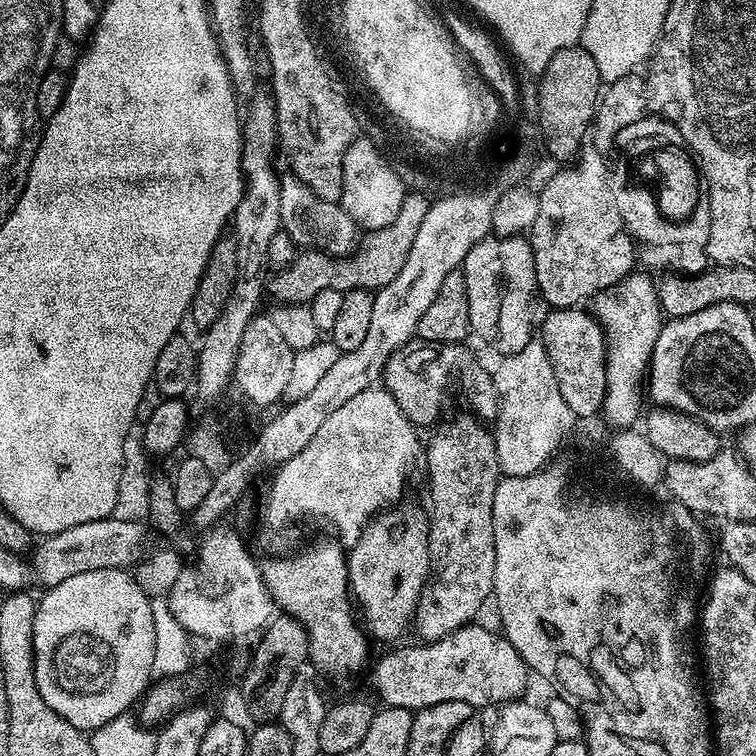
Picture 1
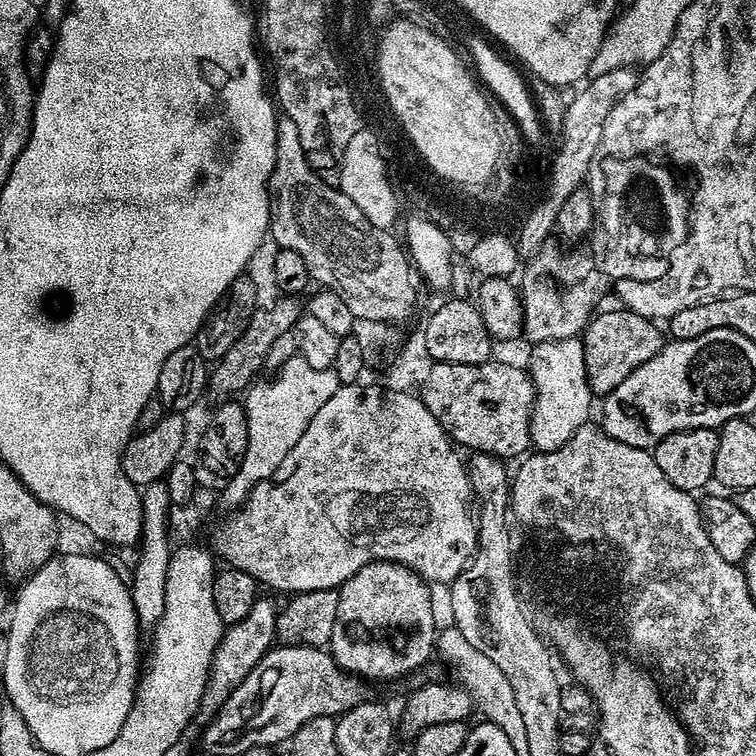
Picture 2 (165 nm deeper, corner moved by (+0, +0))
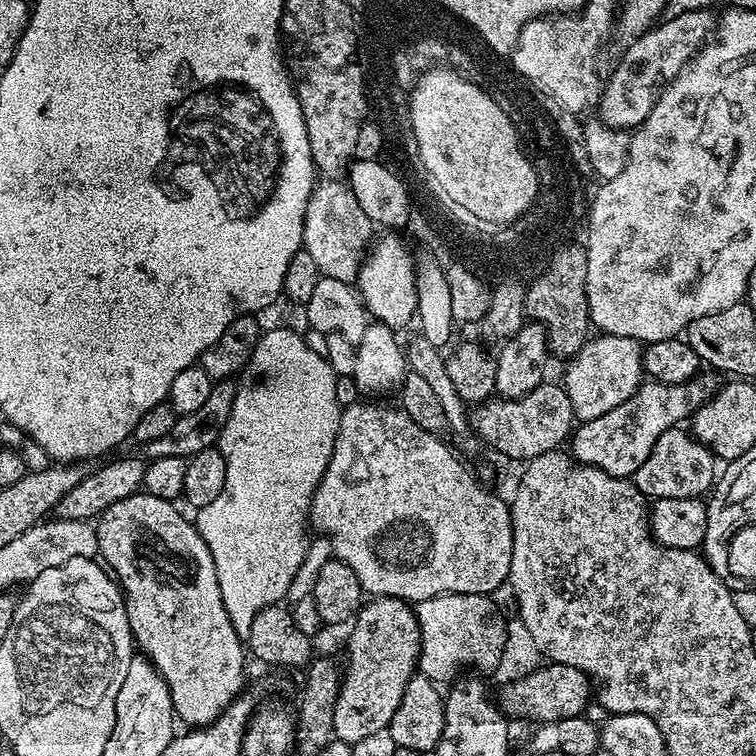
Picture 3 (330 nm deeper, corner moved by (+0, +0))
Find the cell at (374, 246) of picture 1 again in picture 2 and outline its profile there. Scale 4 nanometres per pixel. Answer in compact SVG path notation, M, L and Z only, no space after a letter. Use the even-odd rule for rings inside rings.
M281 295L278 299L280 300L274 301L269 308L257 307L246 330L242 330L242 338L238 338L238 342L234 342L234 346L226 350L221 360L211 365L210 375L207 377L207 399L223 402L239 397L261 375L259 372L265 371L267 355L270 354L275 339L295 329L302 315L301 301L295 295Z

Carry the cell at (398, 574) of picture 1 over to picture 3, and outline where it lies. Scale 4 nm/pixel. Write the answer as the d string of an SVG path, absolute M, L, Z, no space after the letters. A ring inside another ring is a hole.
M378 596L369 599L356 612L353 619L353 632L346 636L348 641L348 661L343 661L342 664L342 679L340 682L340 689L338 690L336 701L334 702L334 726L332 727L332 735L335 739L346 742L347 744L357 744L362 742L362 738L366 738L369 734L375 734L377 730L389 727L394 718L394 710L398 710L398 702L402 702L402 694L406 690L406 686L412 675L417 671L417 664L420 656L420 626L416 620L416 614L413 605L406 600L399 600L393 596Z

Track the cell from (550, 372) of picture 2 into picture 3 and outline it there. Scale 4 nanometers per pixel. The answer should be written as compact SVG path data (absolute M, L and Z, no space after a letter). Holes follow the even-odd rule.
M597 335L584 341L575 356L567 361L562 386L570 398L573 417L583 422L602 418L614 406L622 406L630 394L634 394L645 383L644 348L641 341L629 336Z

